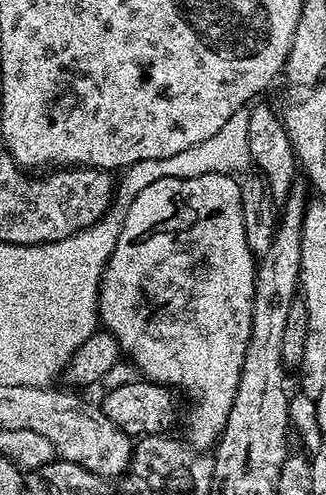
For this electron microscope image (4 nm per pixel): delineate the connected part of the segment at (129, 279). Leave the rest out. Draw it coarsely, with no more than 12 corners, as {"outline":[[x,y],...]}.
{"outline":[[155,179],[124,210],[99,321],[191,397],[235,403],[257,266],[240,180]]}

